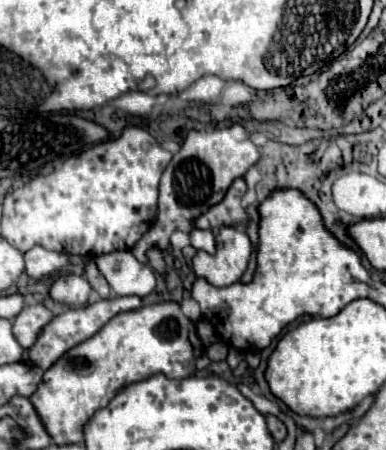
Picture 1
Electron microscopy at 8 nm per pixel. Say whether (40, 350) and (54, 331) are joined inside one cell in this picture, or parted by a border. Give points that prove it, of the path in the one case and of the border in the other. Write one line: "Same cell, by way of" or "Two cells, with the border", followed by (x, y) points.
Same cell, by way of (43, 340)

